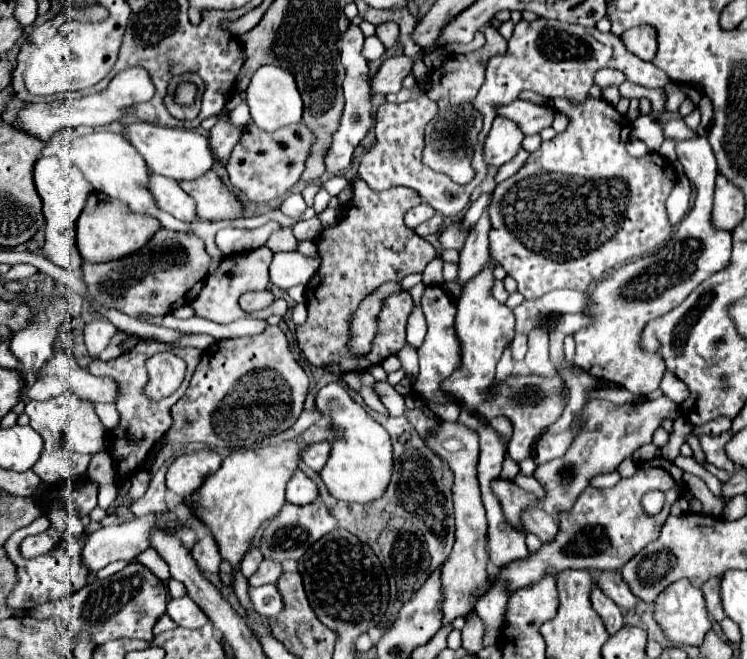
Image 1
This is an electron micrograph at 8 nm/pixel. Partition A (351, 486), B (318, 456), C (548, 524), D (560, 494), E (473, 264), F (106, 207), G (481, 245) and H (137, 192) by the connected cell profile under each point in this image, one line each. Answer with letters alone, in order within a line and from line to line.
A
B
C
D
E G
F
H

